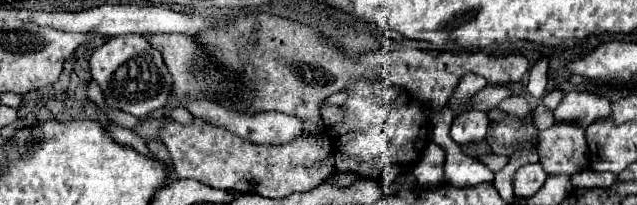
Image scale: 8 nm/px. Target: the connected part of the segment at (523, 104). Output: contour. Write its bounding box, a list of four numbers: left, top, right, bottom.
[495,96,531,120]

